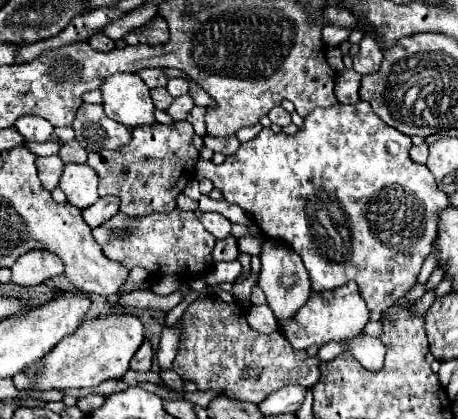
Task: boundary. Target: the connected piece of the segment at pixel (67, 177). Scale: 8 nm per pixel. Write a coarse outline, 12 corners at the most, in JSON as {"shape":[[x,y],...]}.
{"shape":[[65,164],[59,182],[69,204],[89,208],[99,198],[87,164]]}

